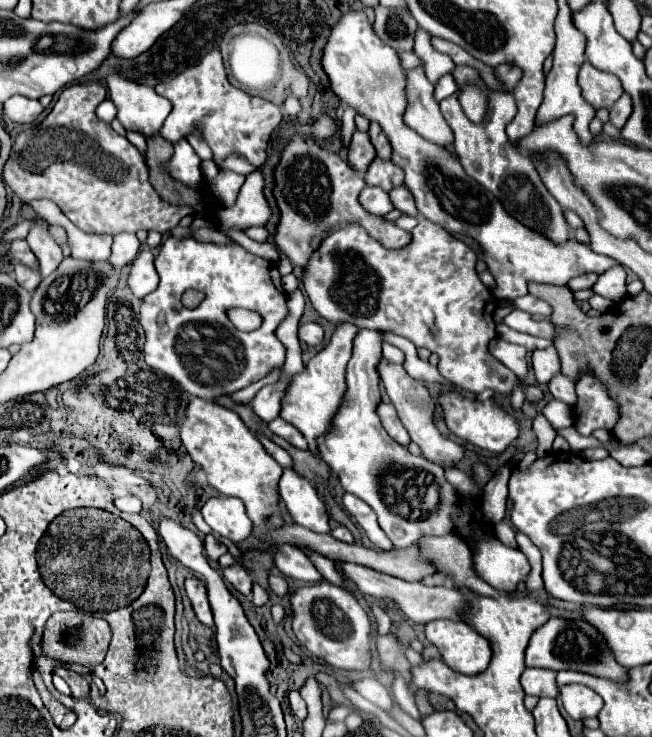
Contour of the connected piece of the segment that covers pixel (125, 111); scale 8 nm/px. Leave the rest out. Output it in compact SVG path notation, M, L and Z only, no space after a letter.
M119 72L107 76L109 96L117 106L117 118L127 130L139 130L147 138L157 134L171 112L171 102L151 86L137 84Z

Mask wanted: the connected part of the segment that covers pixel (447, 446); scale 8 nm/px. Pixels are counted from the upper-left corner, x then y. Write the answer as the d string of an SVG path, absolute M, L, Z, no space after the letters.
M381 362L379 364L379 376L381 376L381 382L387 390L387 396L391 398L403 426L407 428L409 436L413 442L419 444L423 456L429 460L429 462L435 462L443 468L451 468L455 464L459 464L463 460L463 454L465 454L465 448L455 444L453 440L441 436L441 432L435 428L433 424L433 408L435 408L435 400L433 396L425 390L425 386L419 382L419 380L413 380L401 364L389 364L389 362Z

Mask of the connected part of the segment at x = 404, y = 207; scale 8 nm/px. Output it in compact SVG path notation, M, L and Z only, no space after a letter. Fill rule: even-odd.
M405 186L393 188L389 192L389 196L391 196L391 204L393 204L395 210L399 210L399 212L403 212L407 216L417 216L417 212L415 212L415 200L413 200L411 192L407 192Z

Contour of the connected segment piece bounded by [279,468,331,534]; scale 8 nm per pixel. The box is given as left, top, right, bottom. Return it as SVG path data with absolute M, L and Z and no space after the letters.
M283 468L279 494L295 524L311 528L319 534L327 534L331 530L327 508L317 496L317 490L309 484L307 478L297 474L293 468Z

